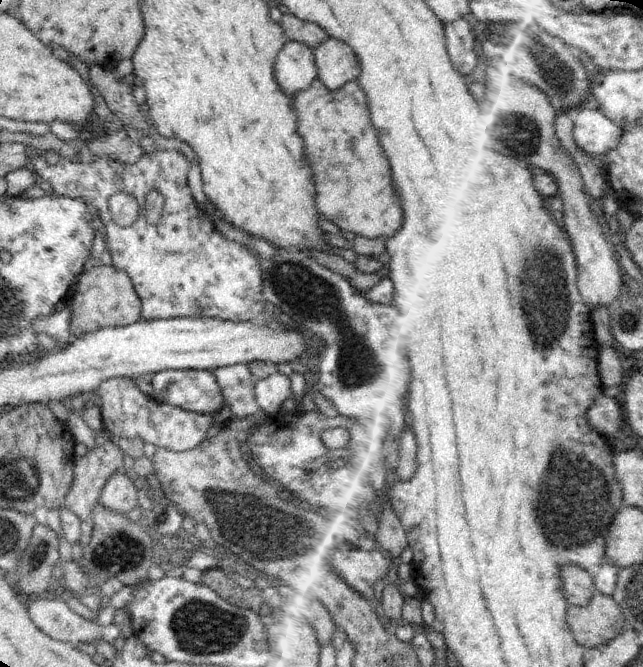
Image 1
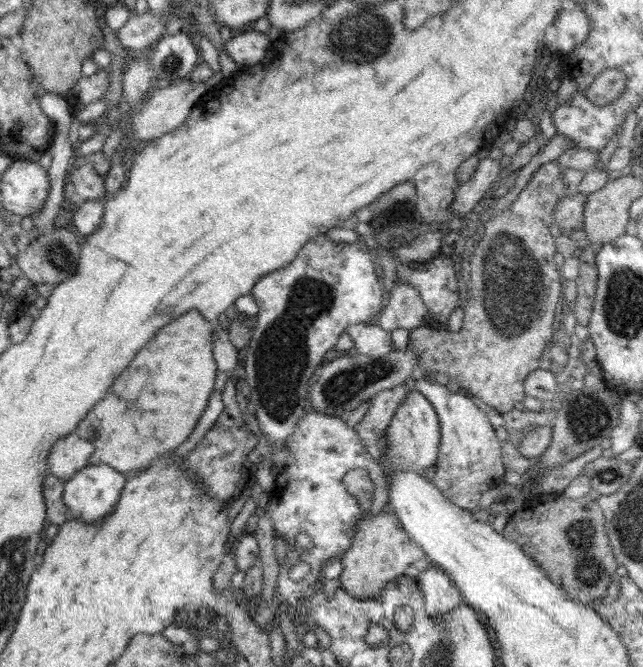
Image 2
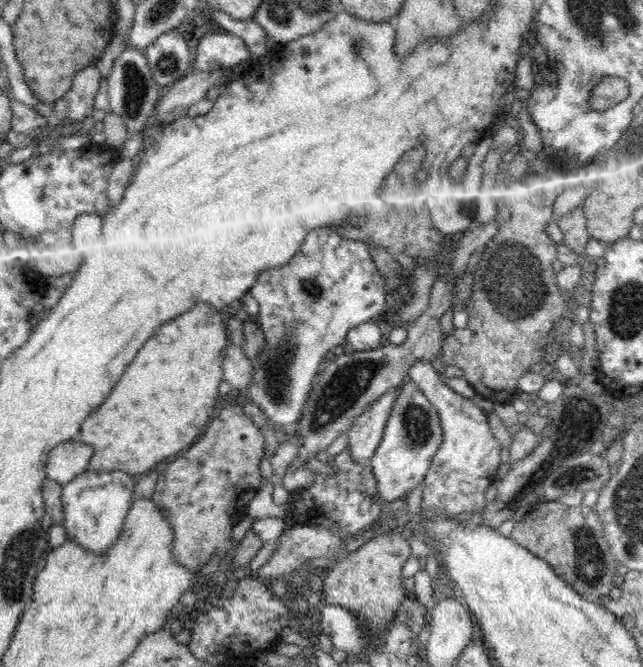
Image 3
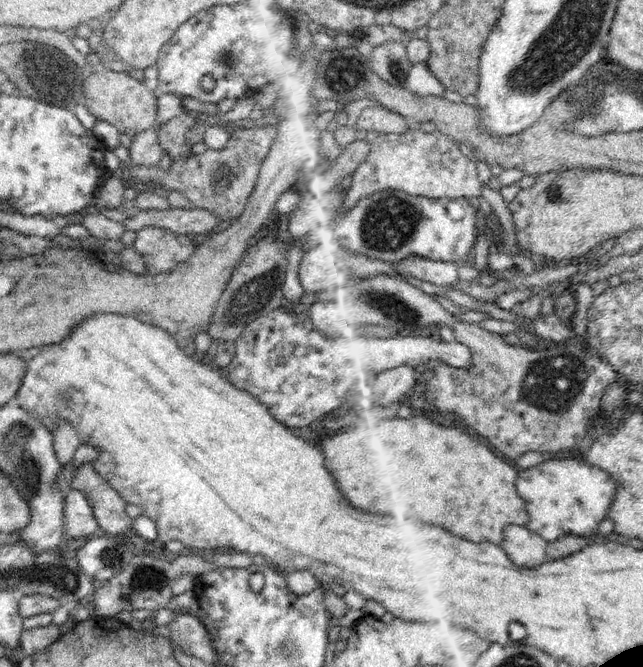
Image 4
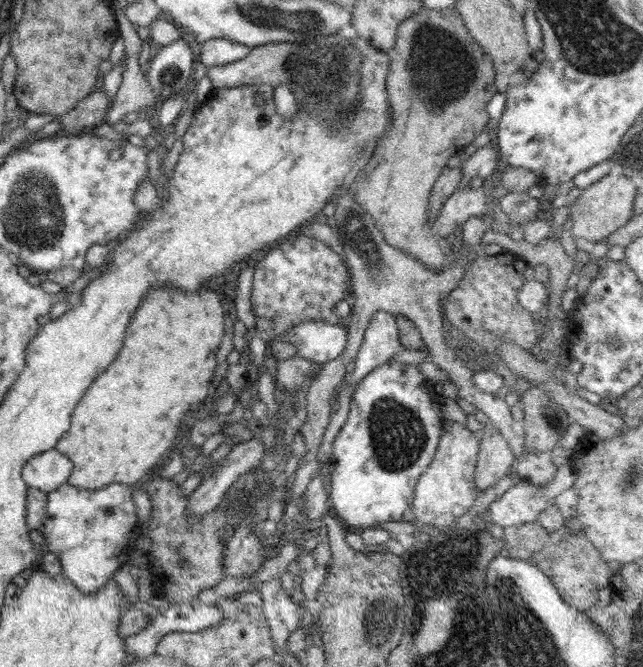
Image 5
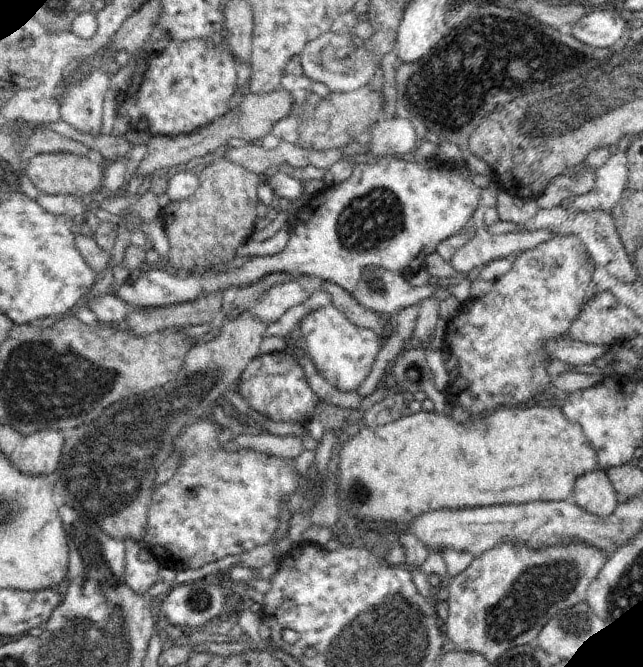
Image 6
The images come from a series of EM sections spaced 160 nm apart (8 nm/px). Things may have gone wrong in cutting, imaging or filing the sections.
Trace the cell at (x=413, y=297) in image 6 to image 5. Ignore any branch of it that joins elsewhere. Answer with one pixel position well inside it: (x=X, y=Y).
(x=381, y=342)

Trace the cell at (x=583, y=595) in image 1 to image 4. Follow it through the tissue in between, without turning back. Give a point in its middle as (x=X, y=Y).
(x=55, y=290)

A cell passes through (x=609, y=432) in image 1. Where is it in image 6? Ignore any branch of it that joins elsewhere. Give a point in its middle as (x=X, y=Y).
(x=140, y=574)

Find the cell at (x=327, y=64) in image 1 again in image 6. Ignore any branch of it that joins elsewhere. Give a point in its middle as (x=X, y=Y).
(x=593, y=492)

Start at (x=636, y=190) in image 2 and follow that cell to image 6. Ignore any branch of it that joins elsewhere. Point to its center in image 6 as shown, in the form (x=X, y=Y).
(x=53, y=173)

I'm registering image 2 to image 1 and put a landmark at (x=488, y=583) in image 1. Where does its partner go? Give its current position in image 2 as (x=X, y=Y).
(x=469, y=69)

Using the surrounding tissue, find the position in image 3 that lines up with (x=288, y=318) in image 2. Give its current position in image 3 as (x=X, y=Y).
(x=293, y=317)

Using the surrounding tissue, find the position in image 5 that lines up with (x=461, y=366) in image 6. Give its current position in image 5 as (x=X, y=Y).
(x=217, y=432)

